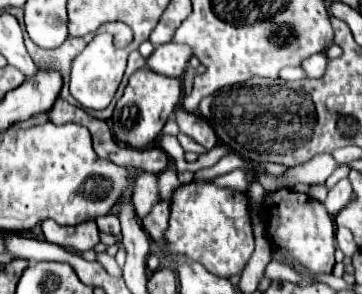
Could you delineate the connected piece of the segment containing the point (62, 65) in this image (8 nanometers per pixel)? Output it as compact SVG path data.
M24 30L24 44L28 48L28 54L34 58L34 64L40 68L40 70L56 70L62 74L62 80L64 80L64 86L60 90L60 98L64 98L66 102L70 104L78 104L70 92L68 92L68 68L74 60L74 56L78 56L84 46L92 40L92 34L88 36L82 36L82 38L74 38L74 36L68 36L66 42L60 46L60 48L54 48L54 50L44 50L40 46L36 46L30 36L26 34Z

